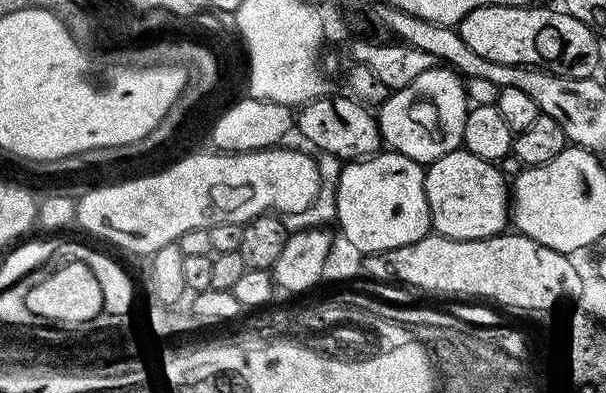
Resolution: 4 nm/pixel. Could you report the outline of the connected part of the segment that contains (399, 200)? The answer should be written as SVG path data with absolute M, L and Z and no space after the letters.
M381 150L375 156L365 160L353 160L345 163L338 178L337 216L335 223L340 224L339 235L349 239L360 253L389 252L402 246L410 246L424 236L429 235L432 228L430 206L426 202L426 186L424 185L425 165L417 160L406 158L400 152Z

